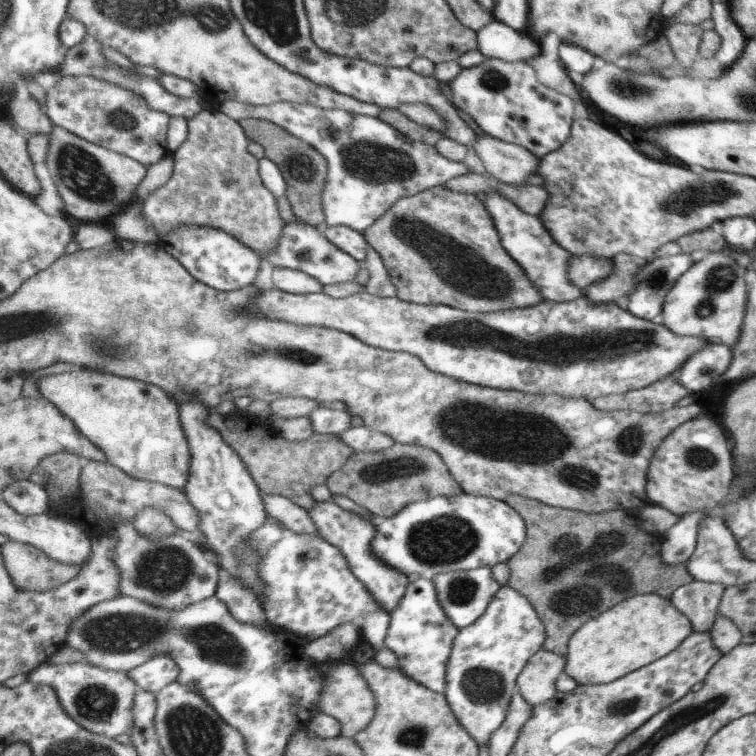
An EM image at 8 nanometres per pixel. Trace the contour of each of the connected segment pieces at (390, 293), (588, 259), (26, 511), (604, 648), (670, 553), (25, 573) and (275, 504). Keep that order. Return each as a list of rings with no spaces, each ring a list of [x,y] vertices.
[[[372,246],[368,247],[366,258],[362,261],[361,266],[368,270],[368,281],[364,292],[382,298],[397,296],[395,284],[390,280],[380,255]]]
[[[573,255],[569,263],[569,277],[580,290],[601,281],[613,269],[613,261],[597,259],[595,256]]]
[[[24,479],[10,485],[4,498],[23,515],[40,516],[51,510],[51,494],[34,479]]]
[[[661,594],[634,595],[591,618],[573,634],[564,671],[578,685],[612,683],[672,653],[692,632],[692,620]]]
[[[694,511],[685,514],[662,535],[659,553],[662,562],[671,567],[686,566],[696,548],[697,534],[704,515],[710,511]]]
[[[12,539],[2,546],[5,561],[18,587],[25,591],[47,591],[73,581],[82,565],[65,563],[30,543]]]
[[[262,491],[260,494],[268,516],[281,523],[286,530],[292,533],[320,536],[308,509],[298,506],[281,494],[266,494]]]

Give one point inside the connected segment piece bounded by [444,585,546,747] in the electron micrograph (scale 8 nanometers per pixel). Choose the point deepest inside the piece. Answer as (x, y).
(487, 657)

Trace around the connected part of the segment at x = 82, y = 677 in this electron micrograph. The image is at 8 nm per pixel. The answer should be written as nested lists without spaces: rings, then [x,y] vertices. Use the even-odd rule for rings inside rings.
[[[88,660],[63,665],[50,662],[30,673],[29,680],[57,690],[65,709],[88,730],[110,738],[130,734],[133,730],[133,712],[140,686],[129,672],[113,671]]]

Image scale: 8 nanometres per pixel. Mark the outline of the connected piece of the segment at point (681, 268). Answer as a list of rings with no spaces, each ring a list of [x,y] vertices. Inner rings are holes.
[[[686,254],[660,256],[660,258],[654,258],[649,263],[644,262],[644,266],[642,266],[638,276],[639,284],[642,284],[642,290],[638,290],[638,294],[634,294],[634,298],[630,298],[630,306],[626,310],[633,315],[637,315],[638,319],[658,321],[660,314],[664,312],[665,296],[673,287],[674,282],[677,281],[677,278],[682,276],[691,266],[692,260]]]

